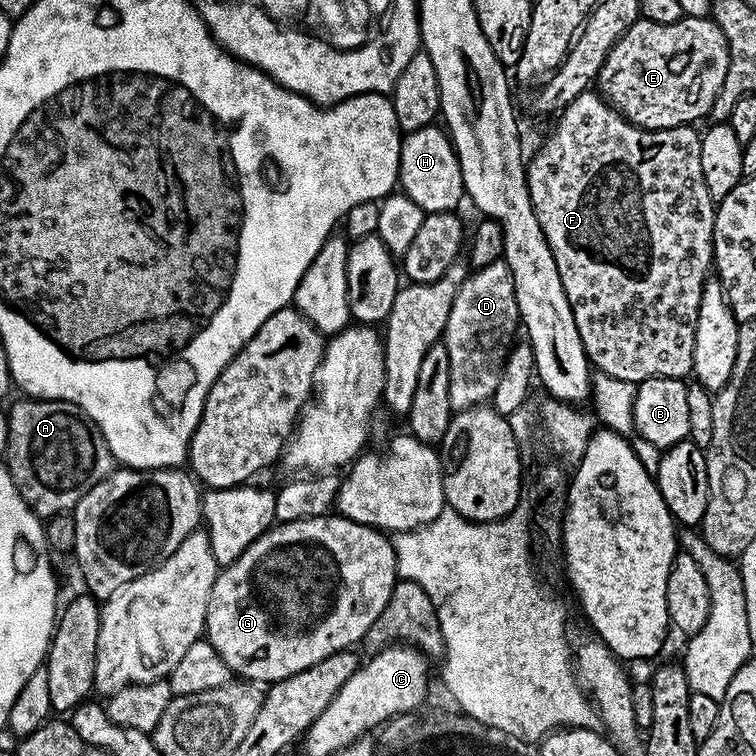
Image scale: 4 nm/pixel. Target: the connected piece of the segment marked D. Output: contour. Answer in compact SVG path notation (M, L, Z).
M503 259L494 261L490 266L475 269L465 278L450 306L450 318L446 318L446 330L442 337L446 354L450 354L450 402L453 413L491 401L494 390L498 390L498 378L502 374L506 358L517 339L516 328L518 332L520 327L518 298L514 298L514 278L510 278L510 270Z

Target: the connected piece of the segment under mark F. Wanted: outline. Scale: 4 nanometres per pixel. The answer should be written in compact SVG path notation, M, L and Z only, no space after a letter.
M596 90L578 94L555 119L556 125L553 126L552 133L527 161L528 193L534 214L538 218L538 226L542 226L542 234L546 234L546 242L554 254L554 262L562 278L562 290L566 290L570 310L574 310L574 326L578 326L578 338L582 338L589 365L595 371L605 372L635 385L641 384L646 378L678 380L687 377L694 362L694 330L698 326L698 306L702 302L702 290L705 282L710 279L710 269L714 264L712 235L716 204L710 190L706 190L706 178L702 178L701 133L695 132L697 129L687 124L677 128L640 128L629 122L621 112L617 112Z

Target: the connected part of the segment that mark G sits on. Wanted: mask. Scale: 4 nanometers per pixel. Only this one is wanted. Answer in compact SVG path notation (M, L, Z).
M325 514L305 520L286 520L263 532L232 565L226 565L217 571L214 590L210 590L210 602L206 610L204 623L206 639L212 643L214 650L218 650L218 654L228 668L245 681L275 682L282 678L290 678L298 674L298 670L306 670L314 666L314 662L322 662L322 658L330 658L330 654L356 646L352 644L359 645L364 639L366 630L370 630L370 626L374 623L374 618L378 618L386 602L390 602L390 594L394 590L397 579L394 546L381 529L347 520L345 516L339 514Z

